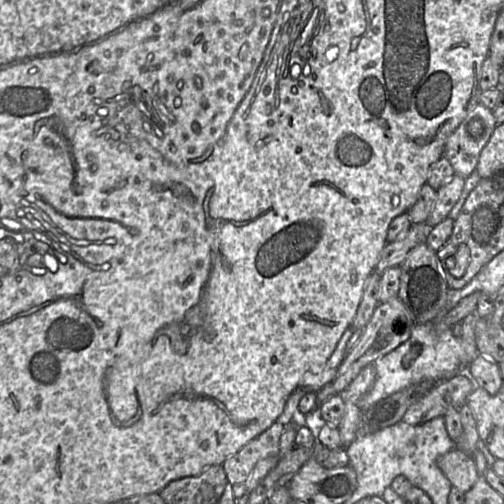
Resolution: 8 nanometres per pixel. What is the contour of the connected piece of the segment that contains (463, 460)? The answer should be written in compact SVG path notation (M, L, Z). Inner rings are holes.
M458 448L439 456L437 465L452 486L463 492L470 490L480 476L472 455Z

